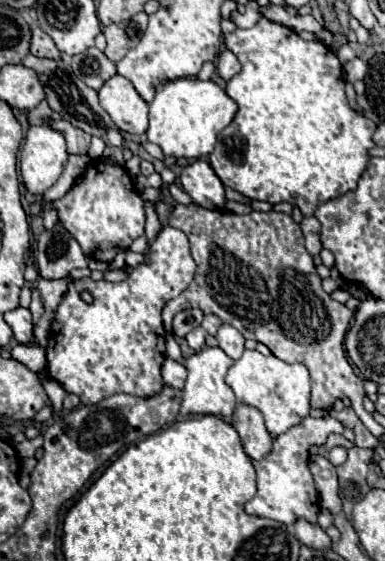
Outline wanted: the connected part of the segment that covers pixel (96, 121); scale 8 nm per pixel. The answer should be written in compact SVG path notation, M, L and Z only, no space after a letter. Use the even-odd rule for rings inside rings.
M27 55L23 59L23 65L33 69L37 75L39 75L39 81L43 85L43 91L45 91L45 99L49 103L49 107L59 113L63 119L67 119L69 123L73 123L75 127L87 131L89 135L97 135L97 137L105 137L107 133L107 127L113 127L109 115L101 109L99 101L97 101L97 93L91 91L87 93L89 95L89 101L87 97L83 97L85 89L75 85L75 79L73 79L73 71L71 71L71 65L65 63L63 59L39 59L39 57L33 57L33 55Z

